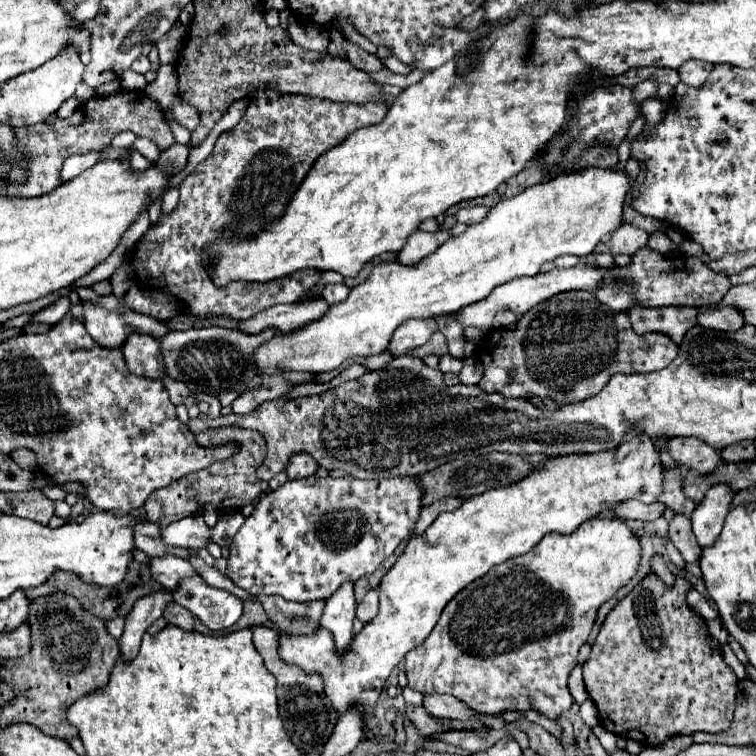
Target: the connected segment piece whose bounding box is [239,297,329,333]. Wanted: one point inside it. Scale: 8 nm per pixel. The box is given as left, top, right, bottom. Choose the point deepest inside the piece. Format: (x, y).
(286, 318)

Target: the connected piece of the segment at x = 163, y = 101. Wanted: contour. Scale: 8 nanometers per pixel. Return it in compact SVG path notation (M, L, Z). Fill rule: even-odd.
M171 64L160 66L159 71L157 71L157 79L151 85L147 85L145 91L161 107L169 109L173 99L179 95L178 76L175 68Z

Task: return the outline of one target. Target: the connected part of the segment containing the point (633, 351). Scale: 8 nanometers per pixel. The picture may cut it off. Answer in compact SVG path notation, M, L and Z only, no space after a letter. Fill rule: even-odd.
M567 291L559 293L535 309L527 311L519 317L515 329L493 329L485 335L475 349L475 357L483 363L483 377L477 385L481 385L487 393L501 393L505 397L527 399L537 407L547 411L555 411L555 407L563 407L567 403L581 403L597 395L613 373L651 373L665 369L675 357L679 347L663 333L645 333L637 335L631 329L631 321L627 313L615 313L609 307L601 305L591 291ZM509 369L515 369L515 379L509 379Z

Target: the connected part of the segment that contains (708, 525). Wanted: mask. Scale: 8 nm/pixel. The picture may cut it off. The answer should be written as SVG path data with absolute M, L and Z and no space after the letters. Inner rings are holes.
M715 485L711 487L711 491L707 491L705 499L695 507L693 515L691 515L691 525L693 525L693 533L697 537L699 547L711 547L715 543L715 539L721 533L723 521L729 513L729 505L731 505L731 497L735 493L731 491L731 487L727 485Z

